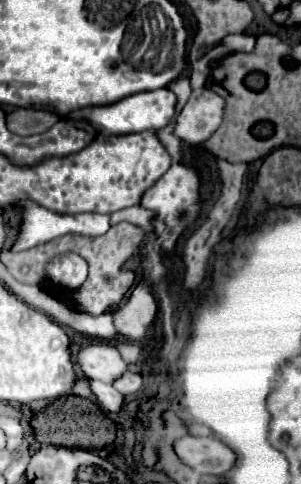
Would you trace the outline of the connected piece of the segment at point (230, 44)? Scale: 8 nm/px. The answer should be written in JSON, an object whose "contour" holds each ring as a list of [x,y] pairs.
{"contour":[[[228,34],[220,40],[220,46],[232,50],[232,52],[254,52],[256,38],[254,36],[242,36],[242,34]]]}

